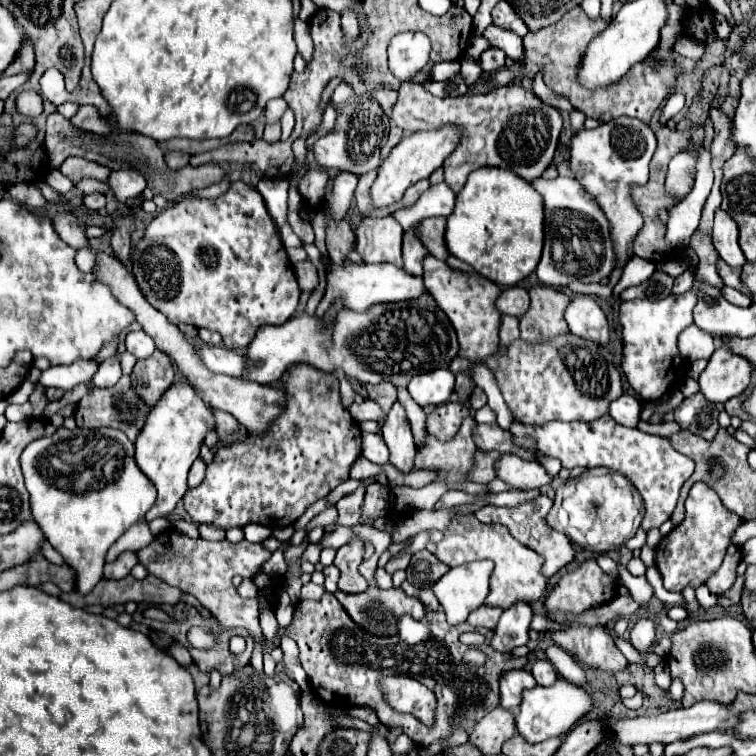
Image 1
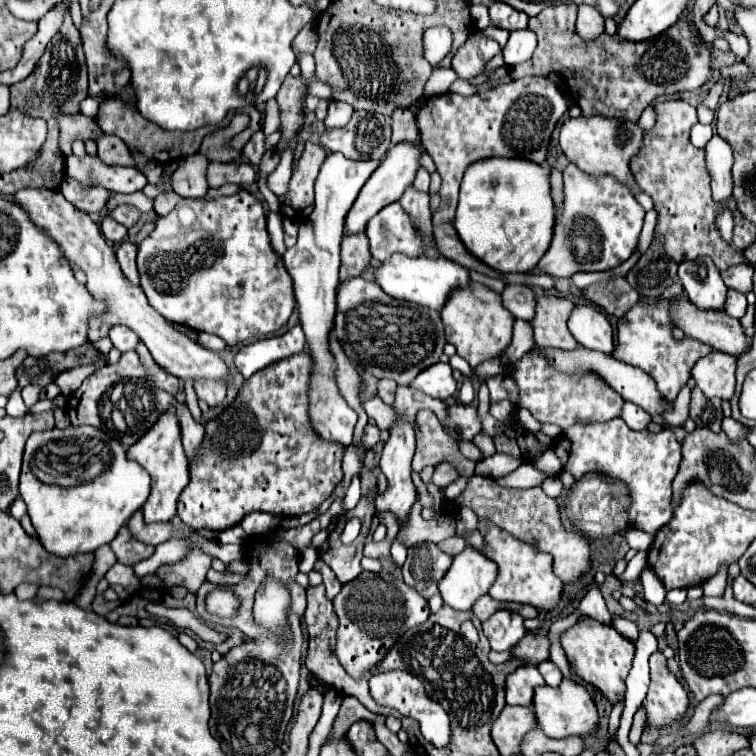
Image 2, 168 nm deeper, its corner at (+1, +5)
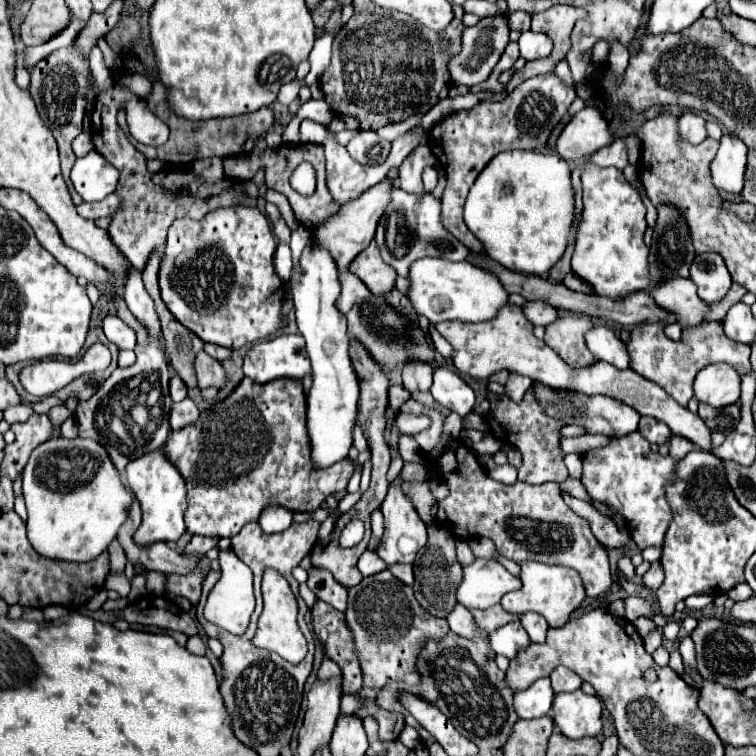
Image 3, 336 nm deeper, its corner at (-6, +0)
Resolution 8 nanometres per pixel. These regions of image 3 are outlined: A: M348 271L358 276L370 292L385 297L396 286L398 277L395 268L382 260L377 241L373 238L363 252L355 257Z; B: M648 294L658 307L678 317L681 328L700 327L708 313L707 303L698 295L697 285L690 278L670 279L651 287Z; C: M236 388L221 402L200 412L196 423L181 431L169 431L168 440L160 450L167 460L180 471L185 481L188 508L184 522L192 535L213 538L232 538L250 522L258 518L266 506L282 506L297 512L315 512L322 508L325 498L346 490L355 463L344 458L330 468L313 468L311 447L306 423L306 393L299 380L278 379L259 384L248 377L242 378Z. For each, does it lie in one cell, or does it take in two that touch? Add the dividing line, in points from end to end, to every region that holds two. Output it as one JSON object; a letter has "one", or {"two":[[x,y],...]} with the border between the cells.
{"A":"one","B":"one","C":"one"}

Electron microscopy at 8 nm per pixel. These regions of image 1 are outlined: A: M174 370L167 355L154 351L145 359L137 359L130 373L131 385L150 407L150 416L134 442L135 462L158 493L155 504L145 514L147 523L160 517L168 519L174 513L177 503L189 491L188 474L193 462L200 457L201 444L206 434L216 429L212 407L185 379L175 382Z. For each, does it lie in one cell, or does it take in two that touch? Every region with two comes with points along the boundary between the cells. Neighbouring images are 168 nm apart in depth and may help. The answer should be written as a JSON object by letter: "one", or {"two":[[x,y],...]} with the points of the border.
{"A":{"two":[[174,381],[152,406],[152,409]]}}

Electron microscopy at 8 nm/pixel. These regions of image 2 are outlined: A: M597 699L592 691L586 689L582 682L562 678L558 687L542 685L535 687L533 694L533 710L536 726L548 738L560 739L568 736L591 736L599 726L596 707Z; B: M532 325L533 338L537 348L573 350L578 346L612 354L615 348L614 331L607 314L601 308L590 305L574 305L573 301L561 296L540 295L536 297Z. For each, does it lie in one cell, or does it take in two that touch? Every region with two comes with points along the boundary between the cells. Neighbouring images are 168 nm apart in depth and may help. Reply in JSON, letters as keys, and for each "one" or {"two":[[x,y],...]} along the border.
{"A":"one","B":{"two":[[575,305],[569,312],[566,325],[579,345]]}}

